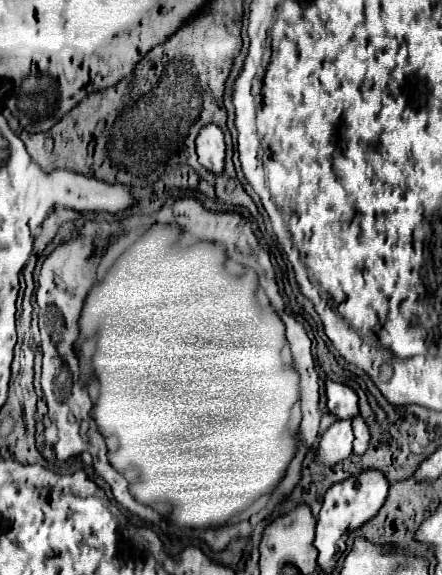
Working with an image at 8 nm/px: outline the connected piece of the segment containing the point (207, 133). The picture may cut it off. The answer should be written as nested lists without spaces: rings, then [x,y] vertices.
[[[207,123],[197,139],[195,139],[199,163],[207,167],[209,171],[221,173],[223,171],[223,159],[225,159],[225,143],[223,143],[223,131],[215,123]]]

